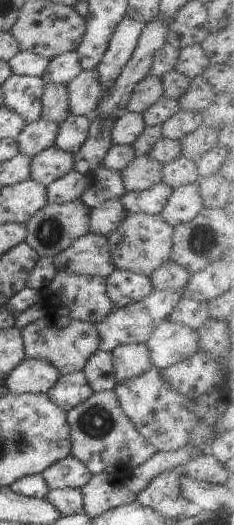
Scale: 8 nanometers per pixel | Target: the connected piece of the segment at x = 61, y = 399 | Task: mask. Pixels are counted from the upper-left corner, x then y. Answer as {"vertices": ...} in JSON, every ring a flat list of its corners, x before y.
{"vertices":[[76,371,76,373,61,375,58,381,46,391,46,397,62,411,68,412,80,403,84,403,92,393,84,373]]}

